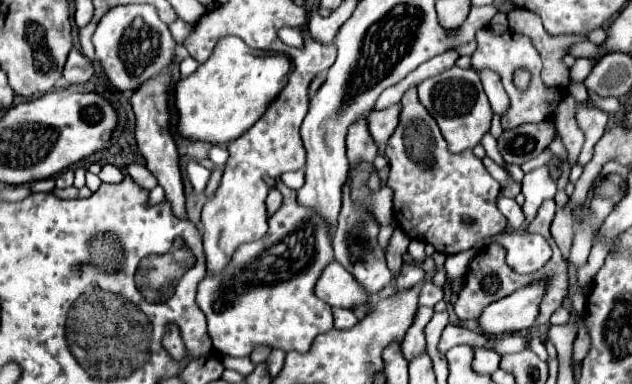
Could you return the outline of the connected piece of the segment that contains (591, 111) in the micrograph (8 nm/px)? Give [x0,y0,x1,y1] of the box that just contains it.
[575,99,607,155]

